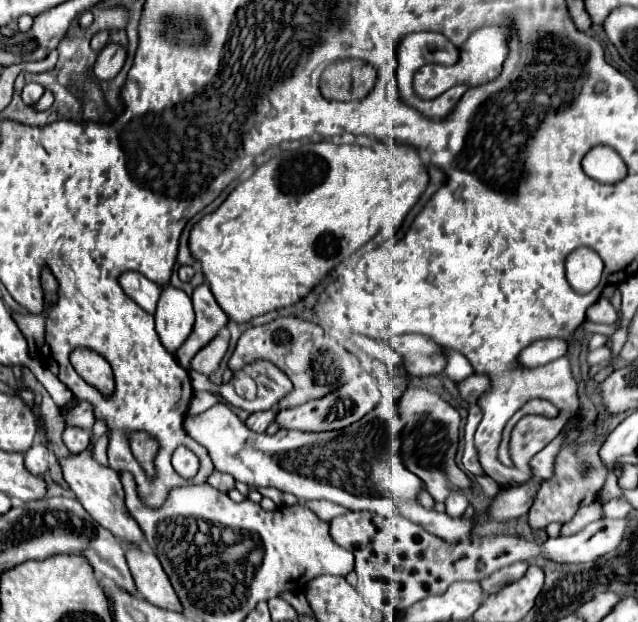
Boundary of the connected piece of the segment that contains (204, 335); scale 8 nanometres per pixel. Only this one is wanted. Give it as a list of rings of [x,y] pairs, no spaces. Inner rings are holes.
[[[200,285],[194,295],[192,295],[192,303],[194,303],[194,311],[196,311],[196,323],[194,329],[188,337],[188,341],[184,341],[184,345],[176,351],[176,361],[188,371],[190,369],[190,359],[204,347],[208,345],[216,333],[226,325],[228,317],[224,315],[224,311],[220,309],[220,305],[216,303],[216,299],[212,297],[208,285]]]

